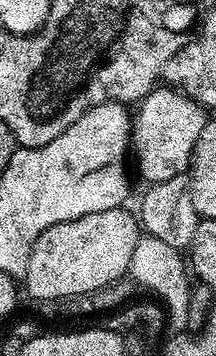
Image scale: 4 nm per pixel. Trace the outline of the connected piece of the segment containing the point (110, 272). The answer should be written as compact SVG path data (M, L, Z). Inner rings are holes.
M120 207L113 211L97 211L41 231L33 243L27 270L21 278L21 285L27 288L32 302L81 295L128 276L133 247L137 247L141 236L141 226L136 214L125 210Z

